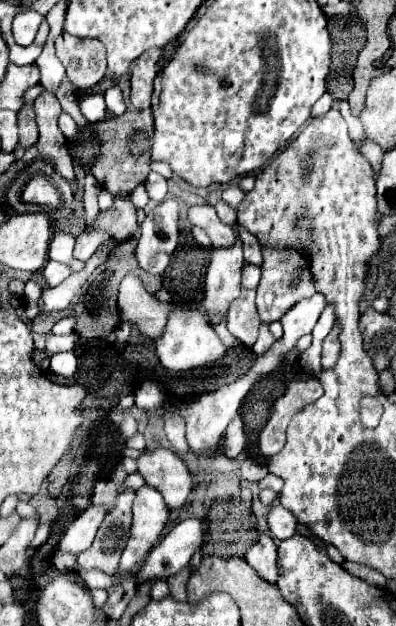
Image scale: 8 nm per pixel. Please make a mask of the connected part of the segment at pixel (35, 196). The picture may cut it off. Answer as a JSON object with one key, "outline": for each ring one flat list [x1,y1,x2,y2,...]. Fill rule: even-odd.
{"outline":[[36,173,22,191,22,203,36,203,36,205,46,205,50,209,60,209,62,197,46,175]]}

